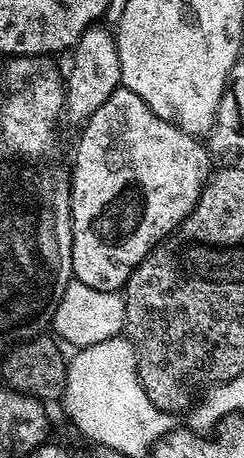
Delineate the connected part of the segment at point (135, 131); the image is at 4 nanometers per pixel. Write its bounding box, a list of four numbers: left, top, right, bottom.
[69,86,211,292]

